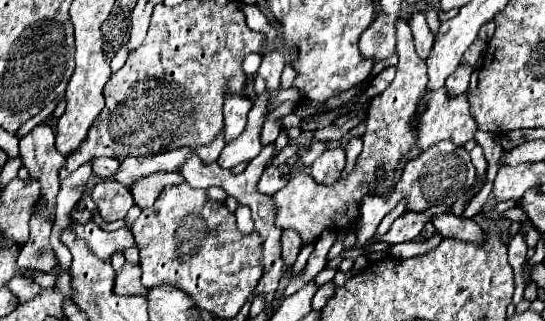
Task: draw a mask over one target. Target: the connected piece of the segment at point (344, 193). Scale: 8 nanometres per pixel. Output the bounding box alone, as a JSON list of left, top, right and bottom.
[271,21,477,245]

